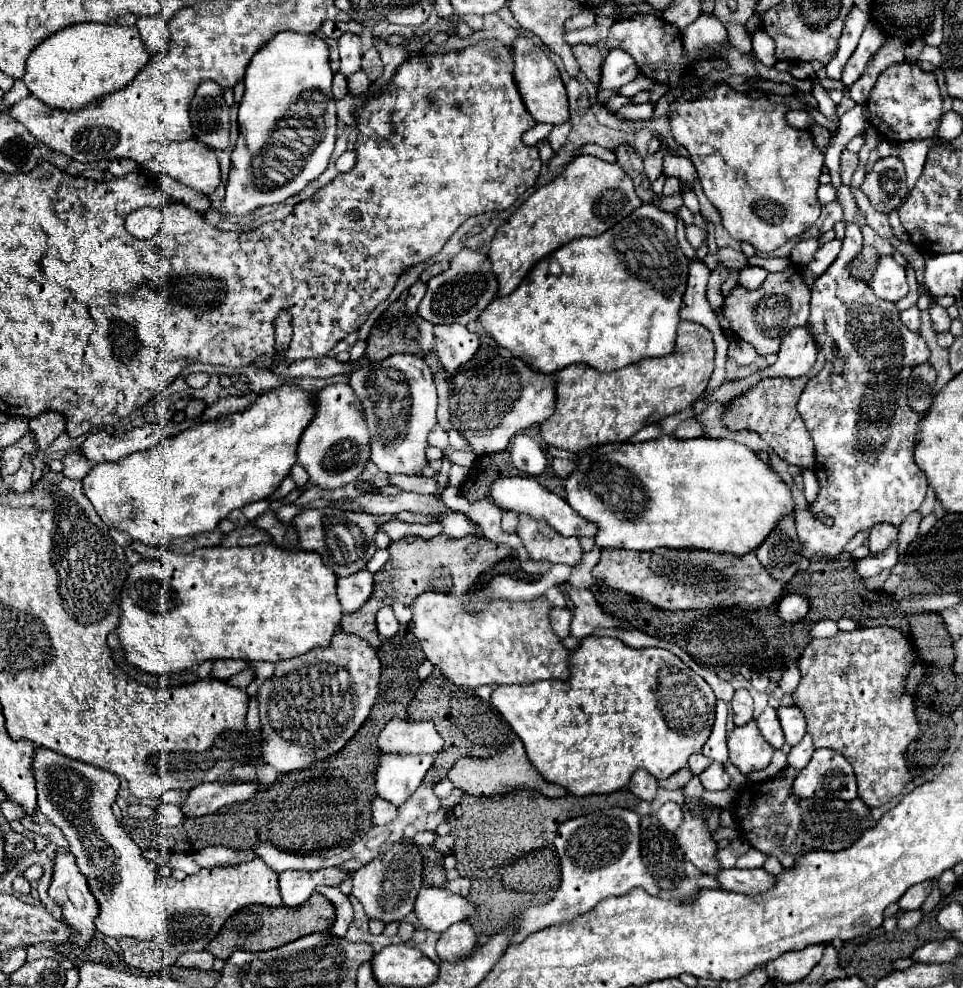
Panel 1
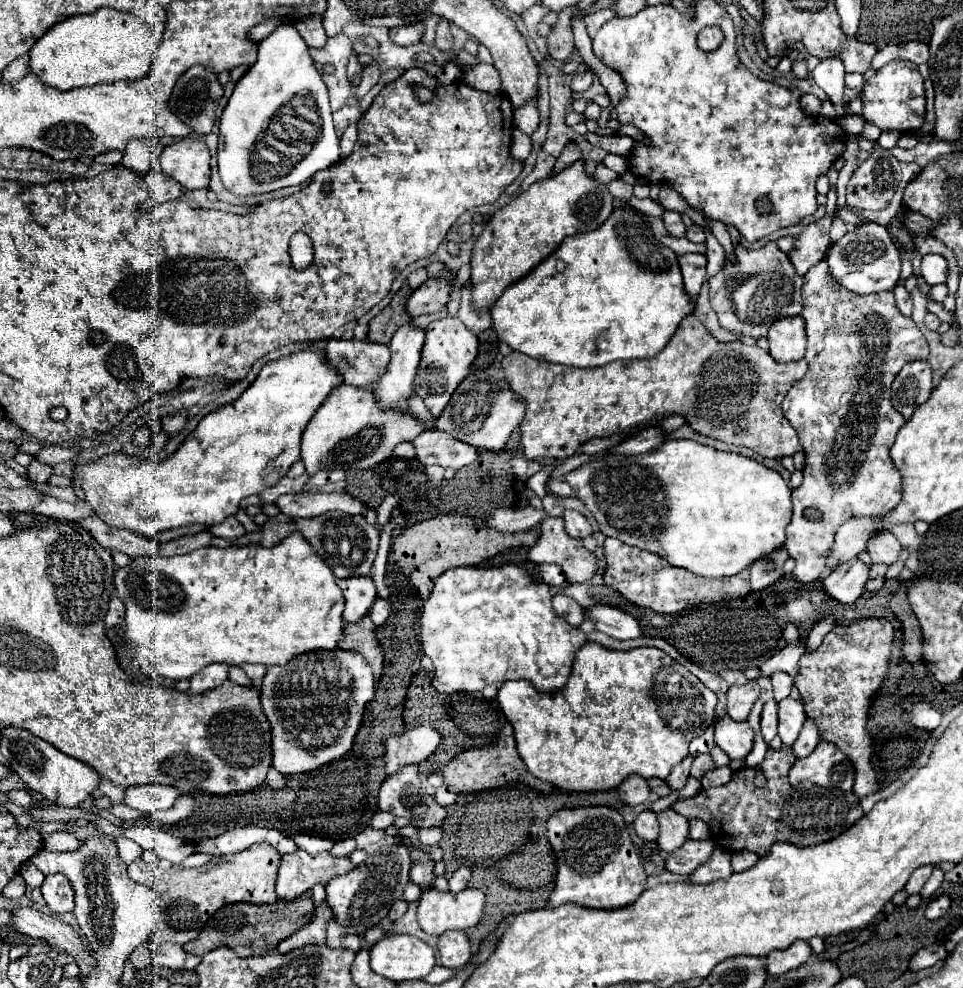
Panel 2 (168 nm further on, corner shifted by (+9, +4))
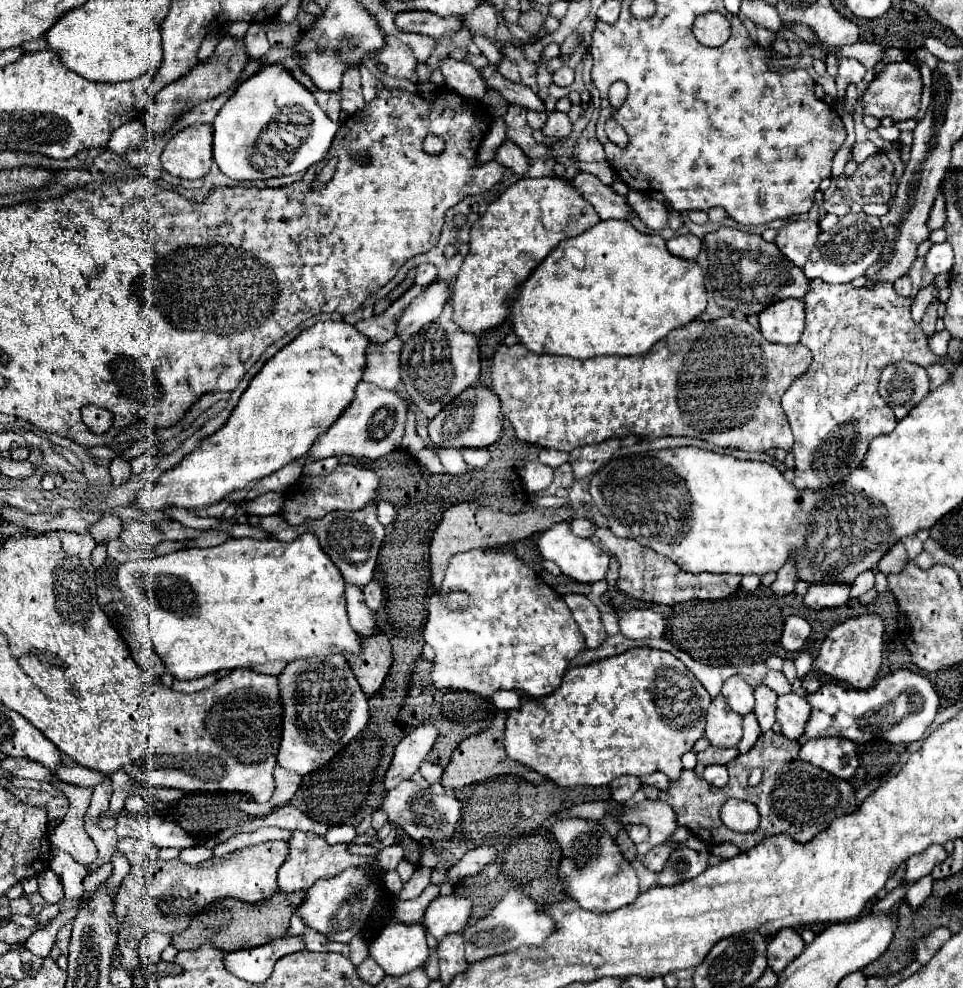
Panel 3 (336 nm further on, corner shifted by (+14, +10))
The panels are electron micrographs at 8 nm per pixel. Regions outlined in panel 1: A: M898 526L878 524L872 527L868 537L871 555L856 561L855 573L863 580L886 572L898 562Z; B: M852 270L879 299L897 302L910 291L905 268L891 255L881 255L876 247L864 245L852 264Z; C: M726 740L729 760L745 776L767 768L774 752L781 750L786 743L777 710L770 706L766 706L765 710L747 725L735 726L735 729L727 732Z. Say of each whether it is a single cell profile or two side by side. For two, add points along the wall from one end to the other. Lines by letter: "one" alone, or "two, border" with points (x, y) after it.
A: two, border (896, 541), (883, 552), (871, 554)
B: two, border (880, 254), (874, 268), (866, 282)
C: two, border (755, 719), (762, 736), (774, 751)

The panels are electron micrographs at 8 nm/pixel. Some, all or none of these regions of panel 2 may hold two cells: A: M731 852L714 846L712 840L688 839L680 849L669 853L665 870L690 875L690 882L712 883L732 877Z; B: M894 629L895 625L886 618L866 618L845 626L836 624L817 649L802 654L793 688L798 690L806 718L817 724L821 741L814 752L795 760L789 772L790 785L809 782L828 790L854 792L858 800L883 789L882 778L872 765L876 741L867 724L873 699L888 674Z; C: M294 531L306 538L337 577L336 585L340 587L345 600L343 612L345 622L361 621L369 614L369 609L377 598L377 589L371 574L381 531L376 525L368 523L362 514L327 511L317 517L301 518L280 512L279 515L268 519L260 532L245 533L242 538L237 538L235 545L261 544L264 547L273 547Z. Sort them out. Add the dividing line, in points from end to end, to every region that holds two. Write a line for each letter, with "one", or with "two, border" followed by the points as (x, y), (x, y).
A: two, border (712, 846), (712, 853), (709, 857), (689, 874)
B: two, border (821, 740), (831, 742), (848, 757), (854, 772), (851, 791)
C: two, border (370, 576), (354, 575), (337, 579)

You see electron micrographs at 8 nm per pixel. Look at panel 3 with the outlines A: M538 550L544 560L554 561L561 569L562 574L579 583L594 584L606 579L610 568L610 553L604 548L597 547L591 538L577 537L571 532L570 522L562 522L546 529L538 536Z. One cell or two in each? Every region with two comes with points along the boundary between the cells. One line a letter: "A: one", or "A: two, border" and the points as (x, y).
A: one

